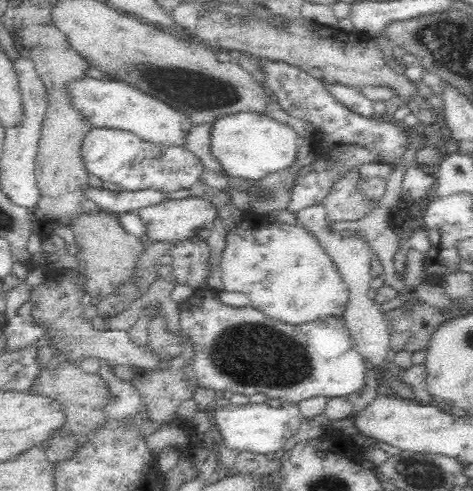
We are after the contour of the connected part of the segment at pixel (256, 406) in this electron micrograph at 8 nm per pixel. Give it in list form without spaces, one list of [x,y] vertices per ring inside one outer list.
[[[265,399],[264,402],[244,405],[228,404],[215,411],[216,425],[221,432],[223,444],[238,451],[250,451],[267,456],[278,452],[288,438],[292,438],[303,424],[298,403],[287,403],[282,399]]]

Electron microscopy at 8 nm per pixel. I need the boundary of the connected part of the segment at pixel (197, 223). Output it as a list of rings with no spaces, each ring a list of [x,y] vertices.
[[[186,196],[182,199],[162,199],[156,204],[143,206],[136,210],[141,221],[146,225],[146,237],[151,241],[168,242],[174,244],[175,241],[197,235],[205,226],[211,227],[213,220],[217,217],[217,208],[210,200]]]

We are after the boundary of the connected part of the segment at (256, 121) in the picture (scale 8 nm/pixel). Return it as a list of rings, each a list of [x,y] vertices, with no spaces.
[[[241,112],[221,116],[213,123],[211,132],[211,152],[228,176],[254,180],[296,164],[301,143],[296,130],[264,113]]]

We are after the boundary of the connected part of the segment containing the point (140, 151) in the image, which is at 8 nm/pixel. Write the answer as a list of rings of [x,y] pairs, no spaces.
[[[92,128],[84,138],[82,157],[88,172],[125,191],[152,189],[168,193],[184,190],[194,187],[204,170],[202,162],[186,148],[154,146],[120,129]]]

